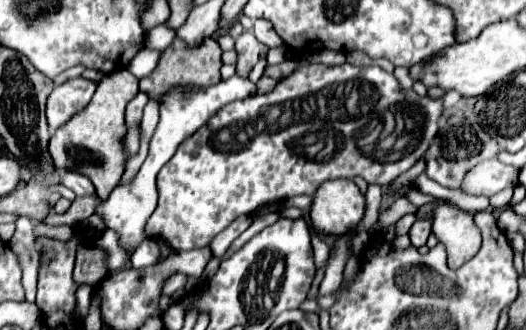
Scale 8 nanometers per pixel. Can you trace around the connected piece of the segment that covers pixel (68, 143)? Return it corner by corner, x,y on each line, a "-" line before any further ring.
126,68
116,70
114,74
106,74
98,82
98,90
86,110
82,110
82,114
76,114
66,126
62,126
62,130
56,130
50,140
50,154
54,158
56,168
86,174
96,186
96,194
100,196
101,201
107,200
110,190
118,186
126,168
128,156
122,144
126,136
124,108
136,94
138,78
132,76

